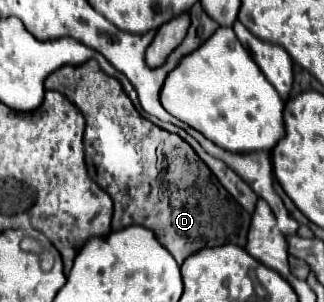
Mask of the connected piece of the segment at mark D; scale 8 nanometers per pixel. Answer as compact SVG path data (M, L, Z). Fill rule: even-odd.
M95 59L83 63L83 65L63 65L61 69L53 71L45 79L45 87L51 91L63 93L71 103L79 107L83 113L87 127L85 127L85 163L89 177L101 187L111 193L113 199L113 229L121 229L127 225L143 225L155 233L159 243L175 257L175 261L181 265L189 255L205 249L205 247L215 247L215 245L225 245L233 243L239 247L245 247L247 243L247 229L249 229L249 219L251 215L229 195L227 191L221 189L219 181L211 173L211 169L199 159L199 155L193 151L189 143L183 139L177 141L177 149L173 149L173 169L165 169L165 193L161 193L159 183L157 183L157 155L155 149L159 145L161 129L153 125L151 121L143 119L139 111L133 107L131 99L125 95L121 83L109 75L105 75Z

